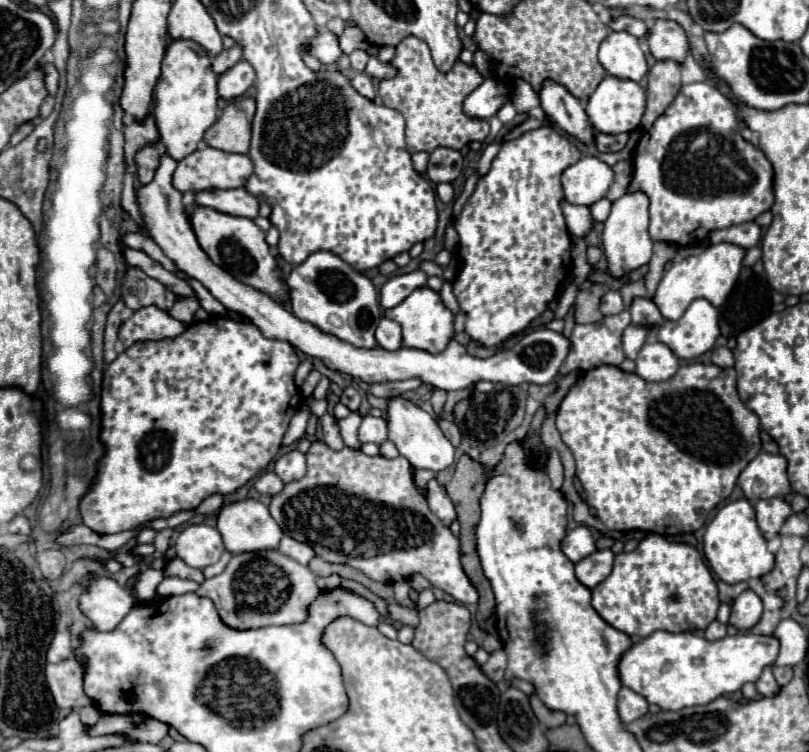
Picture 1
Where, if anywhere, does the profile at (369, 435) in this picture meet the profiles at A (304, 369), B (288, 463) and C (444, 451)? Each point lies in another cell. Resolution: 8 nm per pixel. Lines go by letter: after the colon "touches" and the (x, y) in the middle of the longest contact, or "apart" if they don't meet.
A: apart
B: apart
C: touches (386, 426)

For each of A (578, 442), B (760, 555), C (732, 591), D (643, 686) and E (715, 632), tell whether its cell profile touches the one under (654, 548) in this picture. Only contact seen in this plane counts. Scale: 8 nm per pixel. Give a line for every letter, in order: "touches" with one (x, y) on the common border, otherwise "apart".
A: touches (657, 533)
B: touches (708, 567)
C: touches (717, 590)
D: touches (669, 631)
E: touches (708, 625)

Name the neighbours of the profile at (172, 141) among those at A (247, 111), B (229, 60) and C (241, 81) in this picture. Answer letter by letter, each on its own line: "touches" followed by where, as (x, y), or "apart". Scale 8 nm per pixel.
A: touches (209, 127)
B: touches (212, 68)
C: touches (216, 86)

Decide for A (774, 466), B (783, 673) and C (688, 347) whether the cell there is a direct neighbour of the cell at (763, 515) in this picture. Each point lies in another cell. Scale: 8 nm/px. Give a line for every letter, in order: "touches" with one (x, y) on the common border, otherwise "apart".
A: touches (768, 498)
B: apart
C: apart

